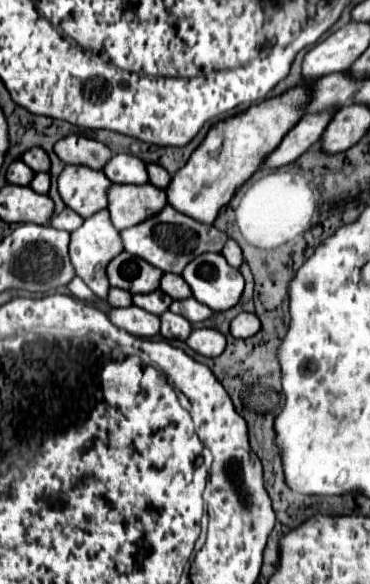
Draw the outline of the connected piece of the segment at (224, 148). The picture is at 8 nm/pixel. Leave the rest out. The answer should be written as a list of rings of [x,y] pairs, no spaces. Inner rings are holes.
[[[303,79],[283,95],[265,99],[227,121],[211,125],[201,145],[193,151],[185,167],[173,175],[165,189],[169,205],[201,223],[213,223],[219,209],[231,201],[235,191],[263,165],[265,157],[279,147],[287,131],[299,123],[301,103],[305,103],[305,83],[313,81]]]

